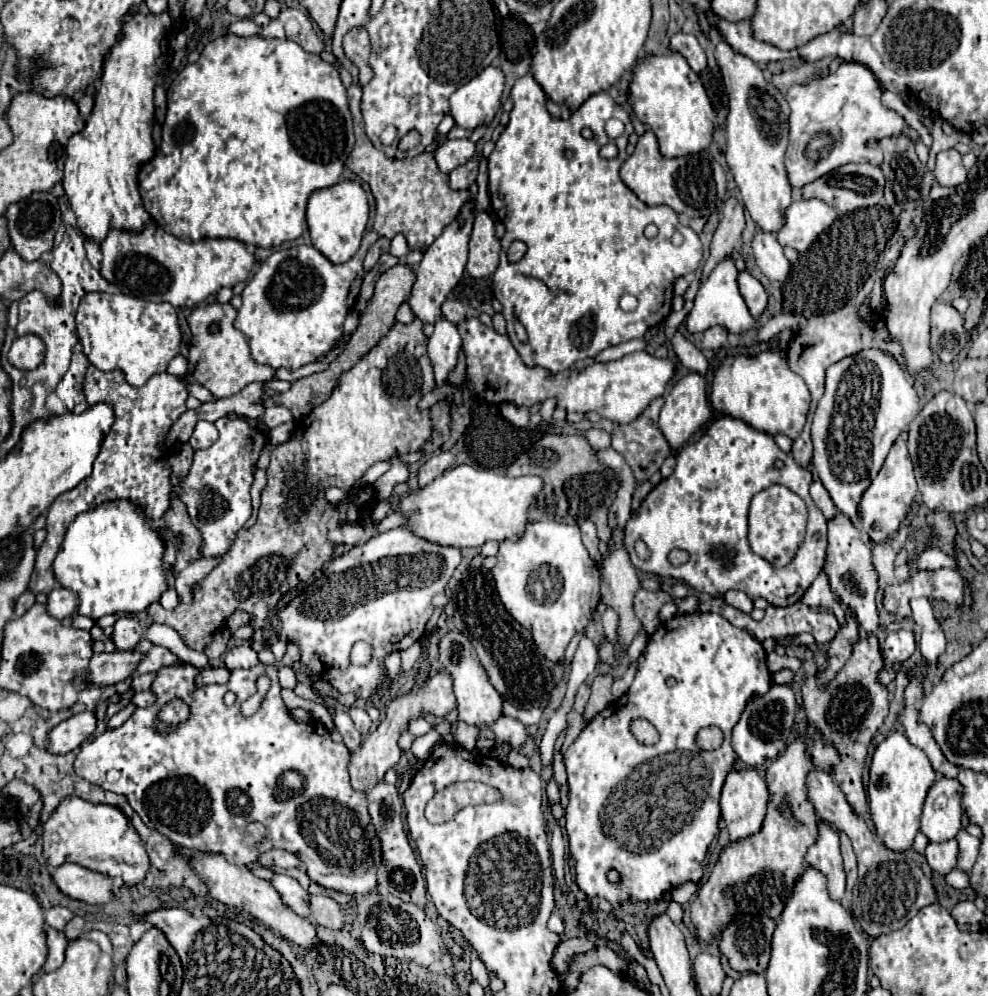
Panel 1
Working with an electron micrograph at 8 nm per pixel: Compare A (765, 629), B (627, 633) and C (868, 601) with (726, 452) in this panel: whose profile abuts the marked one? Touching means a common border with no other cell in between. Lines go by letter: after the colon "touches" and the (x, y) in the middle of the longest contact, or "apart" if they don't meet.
A: touches (785, 605)
B: touches (627, 551)
C: touches (826, 545)

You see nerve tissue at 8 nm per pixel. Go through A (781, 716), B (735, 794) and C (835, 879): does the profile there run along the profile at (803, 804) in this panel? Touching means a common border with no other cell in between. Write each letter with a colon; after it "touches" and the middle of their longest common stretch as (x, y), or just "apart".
A: touches (777, 755)
B: touches (764, 816)
C: touches (811, 844)

